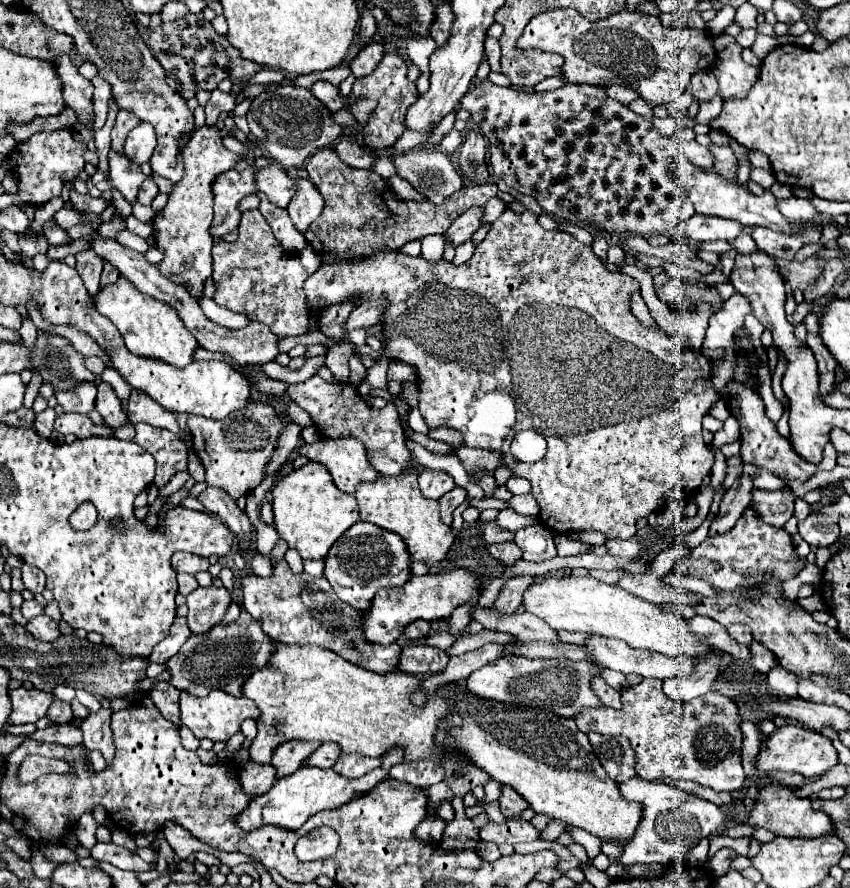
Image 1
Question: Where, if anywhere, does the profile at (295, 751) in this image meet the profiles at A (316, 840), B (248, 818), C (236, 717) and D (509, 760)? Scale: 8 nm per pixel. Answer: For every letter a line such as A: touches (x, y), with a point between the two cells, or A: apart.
A: apart
B: touches (289, 774)
C: apart
D: touches (292, 739)

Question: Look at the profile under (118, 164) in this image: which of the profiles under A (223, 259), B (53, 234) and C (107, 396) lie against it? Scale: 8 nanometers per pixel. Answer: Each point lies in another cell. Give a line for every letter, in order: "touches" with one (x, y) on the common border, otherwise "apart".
A: apart
B: apart
C: apart

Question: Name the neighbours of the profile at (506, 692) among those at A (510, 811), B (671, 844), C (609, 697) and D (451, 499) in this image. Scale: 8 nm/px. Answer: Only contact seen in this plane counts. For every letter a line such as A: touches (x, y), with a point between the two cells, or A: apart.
A: apart
B: apart
C: touches (592, 689)
D: apart

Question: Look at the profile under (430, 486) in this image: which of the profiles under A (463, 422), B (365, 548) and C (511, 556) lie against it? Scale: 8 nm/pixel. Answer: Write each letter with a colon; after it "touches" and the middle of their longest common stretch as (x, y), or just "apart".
A: apart
B: apart
C: apart

